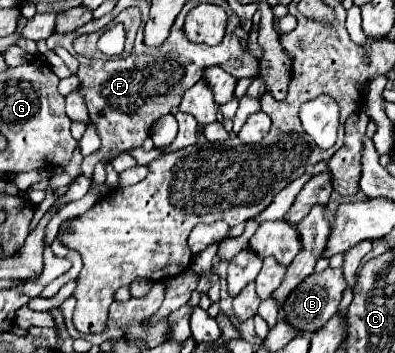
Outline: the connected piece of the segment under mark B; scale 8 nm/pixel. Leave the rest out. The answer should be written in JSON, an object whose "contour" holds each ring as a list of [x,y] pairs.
{"contour":[[[327,268],[321,274],[311,274],[287,298],[287,302],[283,306],[283,318],[287,322],[291,322],[291,326],[297,326],[297,330],[301,330],[303,334],[313,334],[313,330],[319,330],[321,326],[325,326],[325,322],[333,314],[337,314],[337,306],[341,302],[345,288],[347,288],[347,284],[345,284],[341,268],[335,268],[335,270]]]}

